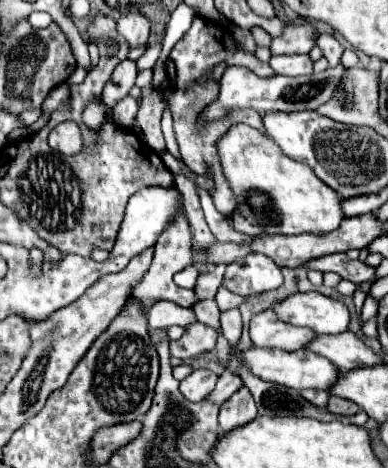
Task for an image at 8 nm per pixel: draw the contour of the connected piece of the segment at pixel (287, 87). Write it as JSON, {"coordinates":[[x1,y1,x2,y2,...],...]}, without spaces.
{"coordinates":[[338,65,334,69,326,69,322,73,314,73,308,77,282,77,282,75,274,75,270,79,260,79,254,77,254,73,250,73,248,69,242,67,230,67,226,69,226,73,222,75,222,83,220,83,220,95,214,101,214,105,210,105,204,115,200,117,204,123,210,119,218,119,224,117,226,113,234,111,234,109,256,109,258,113,270,113,270,111,314,111,318,105,322,105,324,101,328,101,338,83,340,77,344,75,344,67]]}

